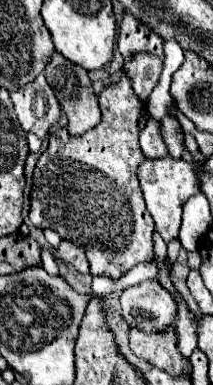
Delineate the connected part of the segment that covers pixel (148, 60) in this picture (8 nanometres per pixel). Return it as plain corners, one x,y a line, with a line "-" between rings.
134,54
130,62
124,62
122,70
130,78
134,94
140,98
140,102
146,102
162,74
162,60
154,58
152,54

